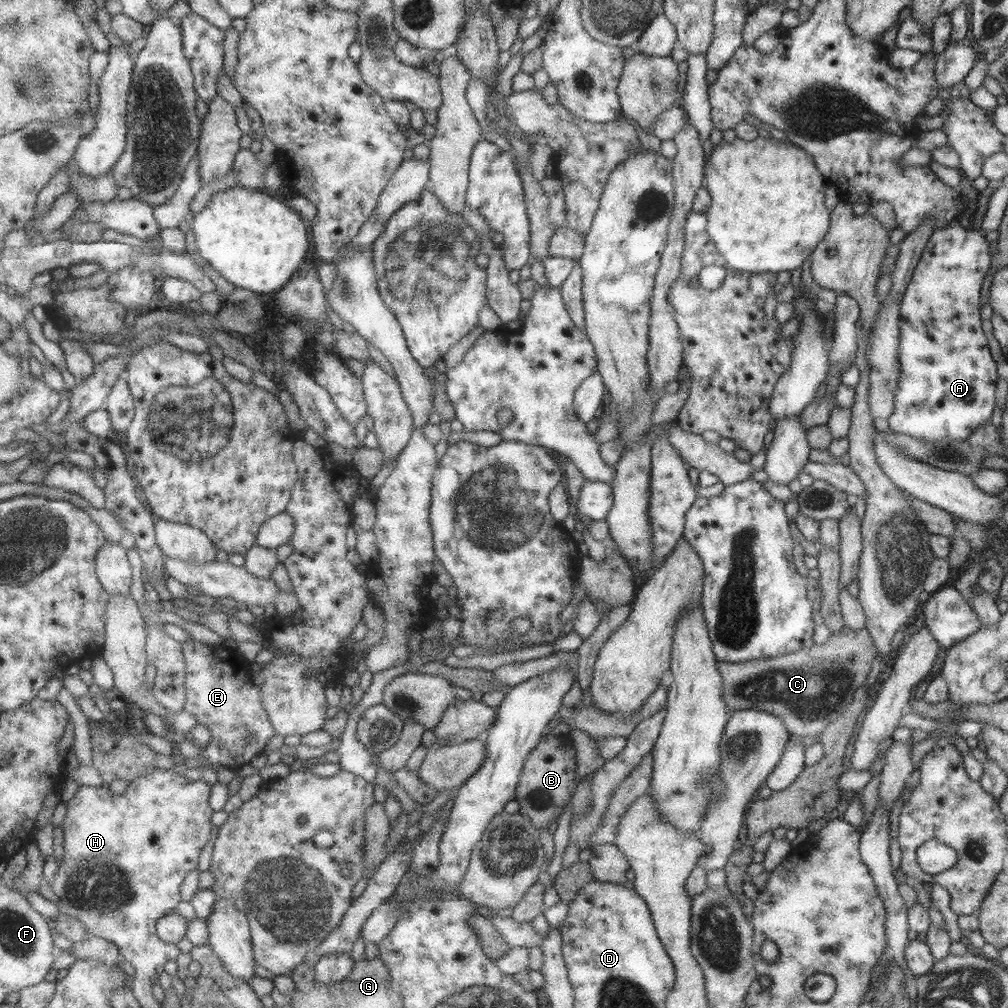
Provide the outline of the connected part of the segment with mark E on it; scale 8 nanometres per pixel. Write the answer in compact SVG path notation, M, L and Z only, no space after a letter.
M190 636L188 641L182 643L182 647L188 664L186 712L194 715L197 722L211 733L210 742L204 751L205 759L215 766L238 770L248 768L249 762L261 755L267 748L267 742L277 734L263 702L262 688L253 684L254 665L237 653L237 649L225 645L215 646L195 637Z

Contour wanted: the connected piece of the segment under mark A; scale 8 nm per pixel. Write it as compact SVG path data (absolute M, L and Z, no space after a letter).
M961 226L933 229L925 243L913 274L899 302L900 323L899 371L897 390L893 396L893 411L888 416L888 428L895 433L925 440L949 437L967 439L973 428L984 424L995 406L997 379L996 362L991 358L987 340L981 330L979 309L984 300L984 285L991 256L985 234Z

